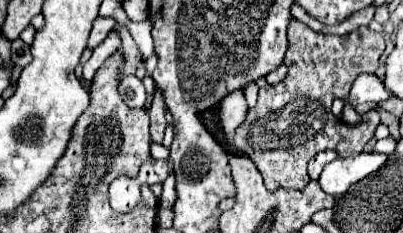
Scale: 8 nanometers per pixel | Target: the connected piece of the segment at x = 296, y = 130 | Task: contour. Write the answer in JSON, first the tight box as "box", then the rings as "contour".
{"box":[233,18,385,192],"contour":[[[293,18],[287,36],[289,48],[283,60],[289,68],[287,78],[277,86],[259,90],[255,108],[247,112],[247,120],[235,130],[233,138],[233,146],[245,152],[259,168],[269,192],[277,188],[303,190],[303,184],[309,182],[307,162],[317,152],[331,148],[341,158],[361,154],[379,126],[377,112],[369,112],[367,120],[359,126],[345,126],[331,114],[331,102],[335,98],[345,98],[359,74],[376,73],[385,50],[385,40],[379,32],[361,26],[345,36],[319,34]]]}

